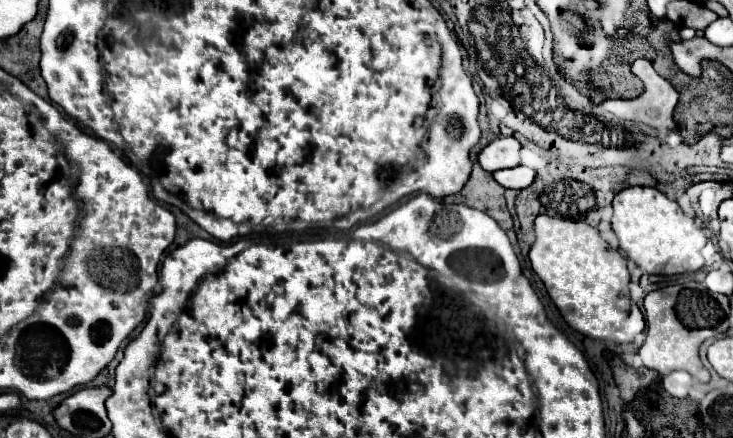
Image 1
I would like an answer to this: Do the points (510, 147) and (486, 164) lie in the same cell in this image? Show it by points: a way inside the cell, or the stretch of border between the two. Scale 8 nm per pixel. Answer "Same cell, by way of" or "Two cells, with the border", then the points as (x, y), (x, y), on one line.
Same cell, by way of (495, 162)

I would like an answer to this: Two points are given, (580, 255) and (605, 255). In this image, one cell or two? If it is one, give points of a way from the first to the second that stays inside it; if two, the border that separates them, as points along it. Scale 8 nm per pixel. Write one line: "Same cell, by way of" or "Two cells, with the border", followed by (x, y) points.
Same cell, by way of (593, 253)

